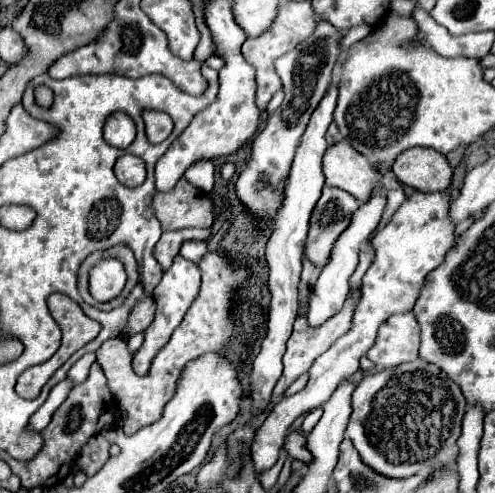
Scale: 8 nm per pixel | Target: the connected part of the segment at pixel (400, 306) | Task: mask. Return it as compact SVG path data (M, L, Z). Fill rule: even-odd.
M450 190L424 194L414 192L394 214L392 222L380 230L372 244L374 244L374 262L362 278L362 298L354 312L354 322L348 334L338 338L308 370L308 384L304 390L290 398L282 398L272 412L268 414L266 422L258 428L258 438L254 438L254 470L262 474L278 460L280 448L284 446L284 438L288 428L298 416L322 406L330 394L336 390L338 382L358 370L358 360L372 348L378 328L396 312L408 312L414 308L418 294L422 290L422 282L426 276L444 262L446 252L454 246L454 222L450 222L450 202L454 202Z

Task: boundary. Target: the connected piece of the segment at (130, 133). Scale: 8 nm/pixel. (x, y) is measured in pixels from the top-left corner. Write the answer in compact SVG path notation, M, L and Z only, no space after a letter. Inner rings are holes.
M124 112L112 114L104 124L104 140L114 148L126 148L134 140L134 136L136 126Z

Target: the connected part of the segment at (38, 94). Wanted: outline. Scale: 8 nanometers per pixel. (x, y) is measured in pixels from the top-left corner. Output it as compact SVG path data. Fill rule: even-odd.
M36 86L34 98L36 98L38 106L50 106L50 102L54 100L54 92L48 86Z

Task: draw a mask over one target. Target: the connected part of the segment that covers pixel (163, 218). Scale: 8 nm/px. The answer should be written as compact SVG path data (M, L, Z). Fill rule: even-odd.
M180 178L170 192L156 194L154 210L164 232L182 228L210 228L212 220L210 196L194 188L186 178Z

